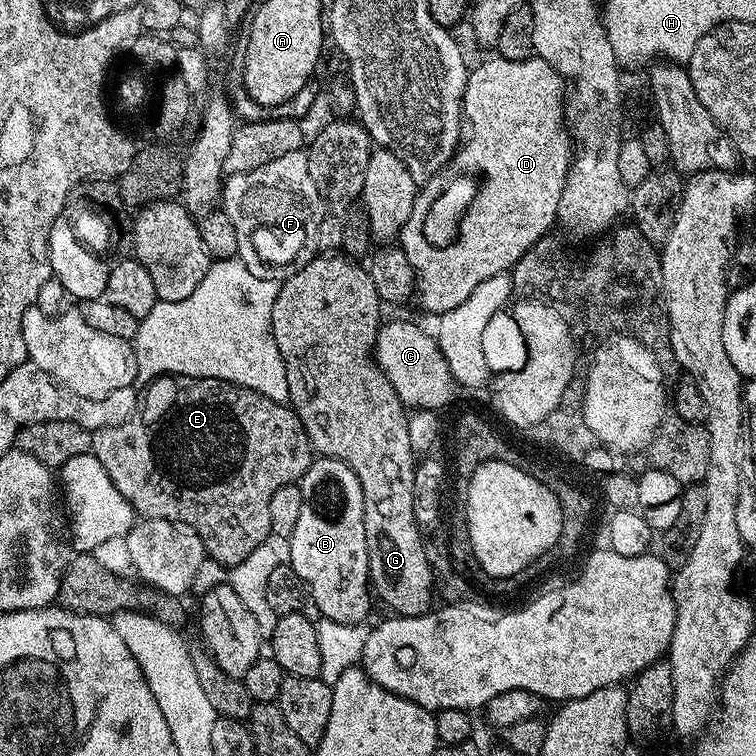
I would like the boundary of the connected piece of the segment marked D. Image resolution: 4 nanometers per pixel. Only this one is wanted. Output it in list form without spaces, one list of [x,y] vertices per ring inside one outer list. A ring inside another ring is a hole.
[[[493,55],[493,60],[484,60],[473,67],[468,74],[464,91],[464,115],[462,117],[462,143],[451,163],[441,170],[440,175],[432,177],[427,184],[417,191],[414,210],[410,210],[410,218],[400,228],[398,246],[410,258],[410,266],[416,272],[415,295],[420,296],[420,304],[428,312],[443,314],[454,310],[474,294],[474,286],[486,282],[486,278],[505,275],[538,241],[552,232],[552,224],[557,223],[556,215],[562,198],[564,183],[568,177],[568,167],[574,159],[574,144],[569,133],[562,130],[564,106],[566,103],[566,81],[564,77],[550,66],[550,62],[539,58],[530,60],[507,60],[500,55]]]

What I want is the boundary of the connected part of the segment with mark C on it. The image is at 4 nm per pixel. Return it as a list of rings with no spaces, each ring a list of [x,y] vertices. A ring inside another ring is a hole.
[[[406,320],[383,323],[376,336],[374,358],[386,372],[391,385],[406,408],[437,411],[452,398],[456,383],[446,365],[435,337]]]

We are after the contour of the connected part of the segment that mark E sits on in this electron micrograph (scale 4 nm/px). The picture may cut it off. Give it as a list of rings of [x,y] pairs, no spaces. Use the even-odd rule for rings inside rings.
[[[158,376],[143,385],[136,401],[134,414],[126,422],[118,426],[110,426],[92,433],[91,455],[106,470],[110,482],[130,502],[137,517],[145,520],[169,520],[172,524],[186,524],[193,528],[202,538],[204,550],[209,560],[216,560],[225,566],[241,563],[249,557],[255,549],[266,542],[267,536],[272,532],[270,526],[270,498],[274,498],[274,490],[282,490],[282,486],[299,482],[312,465],[314,449],[308,441],[306,430],[296,416],[296,412],[288,404],[279,404],[252,388],[243,388],[241,384],[231,384],[218,378],[202,378],[201,376]]]

